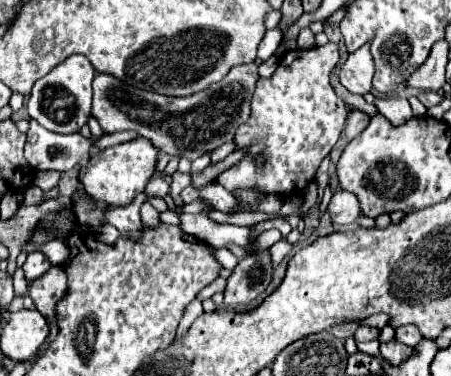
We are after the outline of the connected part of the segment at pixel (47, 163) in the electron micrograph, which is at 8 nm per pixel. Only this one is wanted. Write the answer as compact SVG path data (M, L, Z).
M33 119L29 121L29 125L31 127L27 133L25 157L33 169L69 171L81 161L87 161L91 157L91 151L95 147L93 137L87 139L81 133L59 135L59 133L47 131Z

